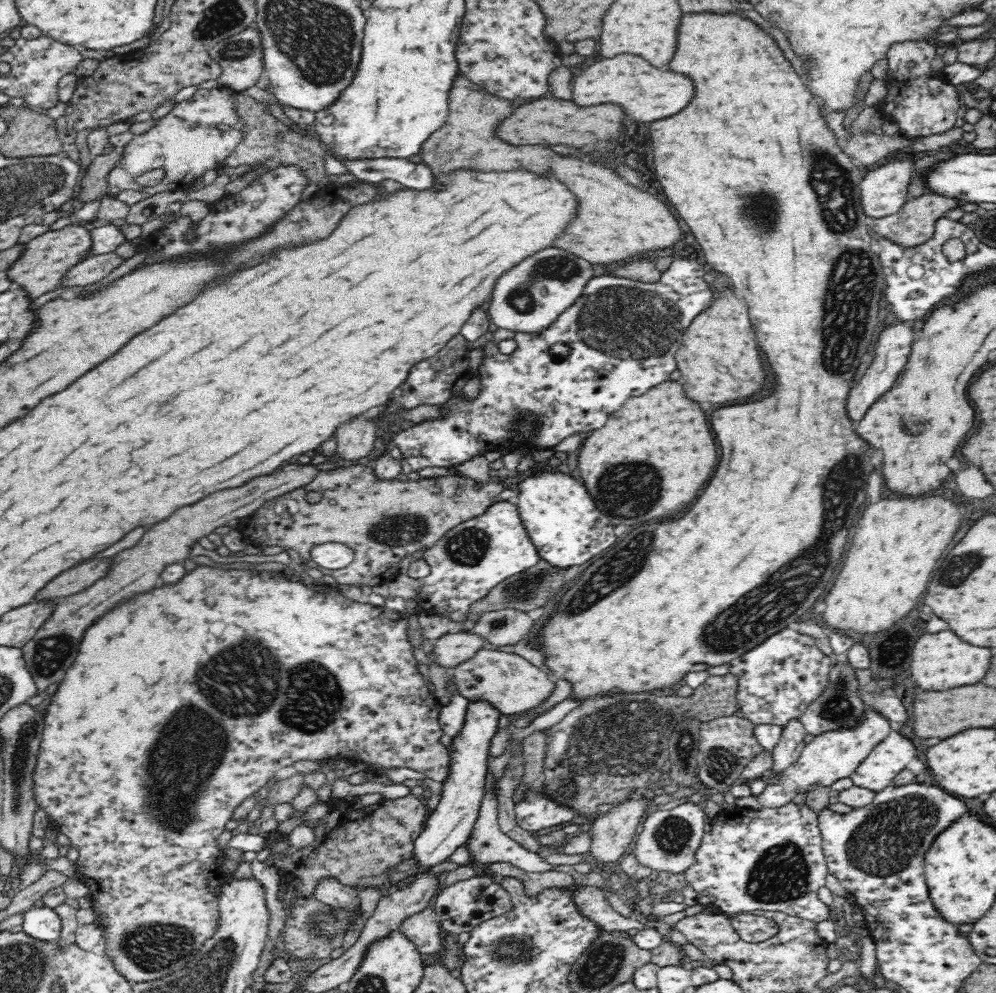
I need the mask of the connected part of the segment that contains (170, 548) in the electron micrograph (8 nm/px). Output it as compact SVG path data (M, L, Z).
M312 463L290 464L280 468L276 474L252 480L250 484L242 488L210 494L198 504L180 508L166 520L146 530L138 546L119 552L113 557L112 566L106 578L97 580L92 586L64 598L54 608L52 616L36 631L34 639L30 639L30 642L23 646L26 665L38 685L38 692L46 689L52 682L61 682L65 671L70 668L74 658L77 658L80 640L84 638L86 630L94 622L104 618L110 610L114 610L122 602L130 602L136 596L156 588L160 584L160 575L164 568L170 564L183 565L185 560L191 558L192 548L200 538L207 537L218 526L234 525L239 520L257 512L268 500L310 484L320 472L321 470Z

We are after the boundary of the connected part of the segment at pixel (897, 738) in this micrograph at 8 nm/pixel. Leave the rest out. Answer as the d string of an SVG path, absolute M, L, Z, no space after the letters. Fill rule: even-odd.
M895 728L854 769L851 774L853 784L880 792L892 785L893 778L908 766L914 756L916 746L912 740L908 740Z

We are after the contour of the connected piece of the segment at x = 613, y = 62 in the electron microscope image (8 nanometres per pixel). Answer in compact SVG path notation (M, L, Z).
M616 56L610 60L596 62L574 80L576 104L622 104L626 112L640 122L654 122L682 112L694 100L694 94L696 88L690 76L672 70L660 70L640 56Z

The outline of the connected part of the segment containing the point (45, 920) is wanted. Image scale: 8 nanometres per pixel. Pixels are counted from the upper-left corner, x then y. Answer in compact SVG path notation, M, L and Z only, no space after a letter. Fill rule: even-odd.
M32 908L24 912L22 931L33 938L45 942L58 941L61 936L62 924L60 916L52 909Z

